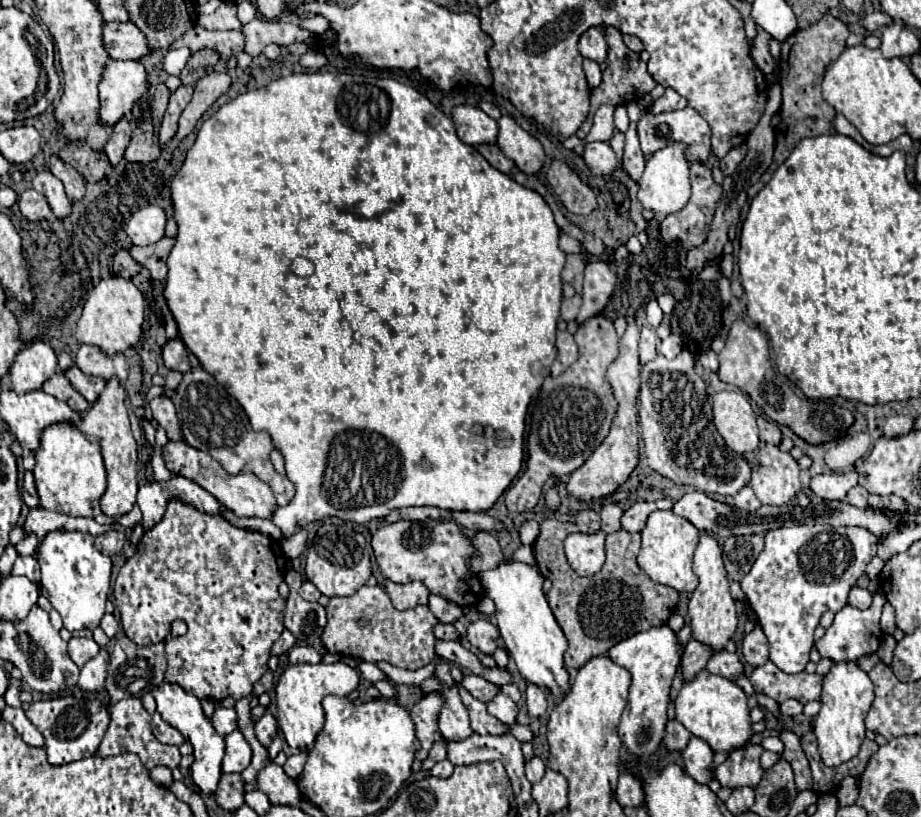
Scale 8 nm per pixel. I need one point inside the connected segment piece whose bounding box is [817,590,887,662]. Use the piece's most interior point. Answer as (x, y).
(854, 633)

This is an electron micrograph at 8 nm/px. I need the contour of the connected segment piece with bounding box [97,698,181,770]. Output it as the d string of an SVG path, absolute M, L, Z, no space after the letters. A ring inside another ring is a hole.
M127 698L123 702L117 702L111 706L111 726L97 750L99 756L117 756L121 752L133 752L141 758L141 762L145 764L145 768L155 768L159 764L167 766L167 768L175 768L179 766L179 760L181 760L181 754L179 754L179 748L177 746L167 746L167 744L161 744L153 732L151 732L151 716L149 712L143 708L141 700L139 698Z

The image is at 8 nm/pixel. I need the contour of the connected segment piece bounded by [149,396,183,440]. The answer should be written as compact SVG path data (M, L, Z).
M157 396L149 402L149 408L153 412L153 418L159 422L159 426L163 426L167 430L169 440L183 440L181 430L179 430L179 422L177 422L177 414L175 414L175 406L167 396Z

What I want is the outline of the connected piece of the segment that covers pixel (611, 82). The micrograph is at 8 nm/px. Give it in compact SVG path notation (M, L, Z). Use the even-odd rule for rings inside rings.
M605 28L605 40L607 40L607 46L609 46L609 54L607 54L607 66L603 70L603 82L591 90L591 110L589 110L589 116L585 118L585 122L581 124L581 128L577 130L577 136L579 138L585 138L593 126L593 116L595 116L595 110L601 106L601 104L617 104L617 106L625 106L627 102L633 102L639 94L649 94L657 82L653 80L653 76L647 72L647 64L635 54L631 52L625 42L623 42L623 36L619 30L615 28Z

